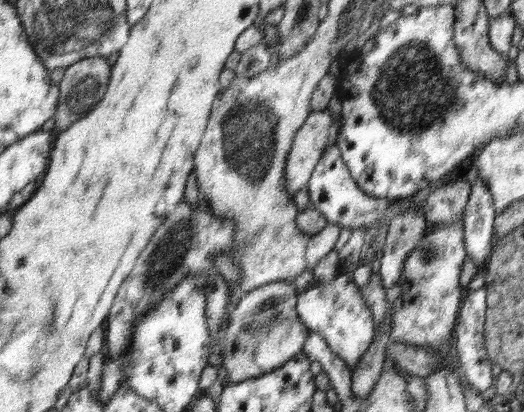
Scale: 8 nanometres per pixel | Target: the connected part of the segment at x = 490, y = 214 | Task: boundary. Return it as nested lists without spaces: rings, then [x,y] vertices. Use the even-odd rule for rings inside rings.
[[[470,178],[471,190],[465,205],[466,251],[480,268],[487,263],[494,247],[494,224],[497,216],[488,186],[481,178]]]

